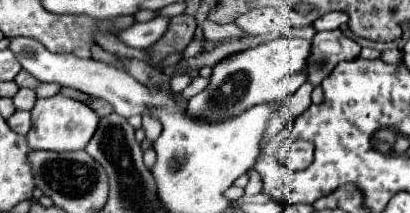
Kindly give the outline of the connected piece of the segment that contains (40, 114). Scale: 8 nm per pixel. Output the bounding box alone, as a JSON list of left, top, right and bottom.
[27,94,99,152]

